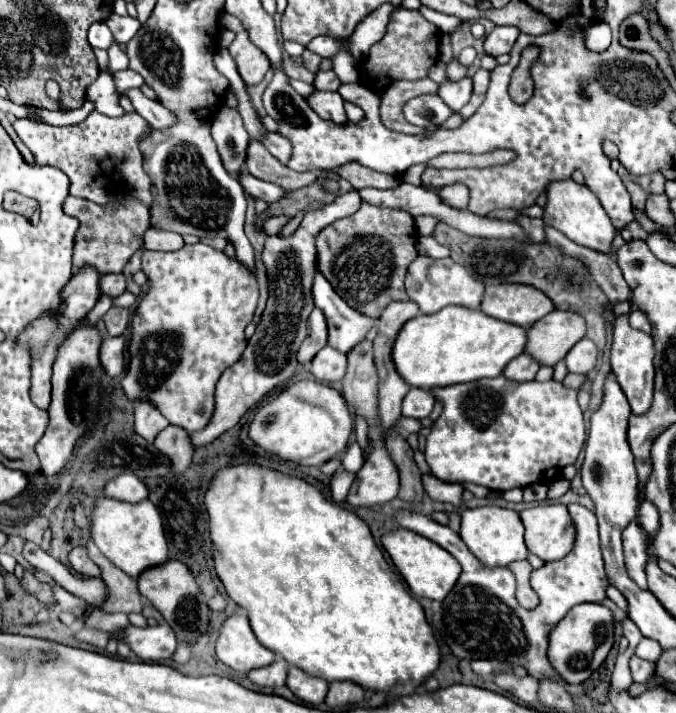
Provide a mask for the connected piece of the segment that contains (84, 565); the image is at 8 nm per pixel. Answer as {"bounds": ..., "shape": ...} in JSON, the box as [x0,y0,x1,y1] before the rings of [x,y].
{"bounds":[69,548,99,576],"shape":[[[73,548],[69,554],[69,564],[75,572],[83,572],[85,576],[99,576],[99,568],[89,560],[85,548]]]}

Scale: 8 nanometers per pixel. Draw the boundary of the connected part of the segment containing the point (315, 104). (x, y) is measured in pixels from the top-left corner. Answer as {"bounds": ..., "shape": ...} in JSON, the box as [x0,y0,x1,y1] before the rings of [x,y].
{"bounds":[305,90,347,124],"shape":[[[313,90],[313,94],[309,94],[305,100],[323,120],[331,120],[337,124],[347,122],[347,116],[343,110],[343,98],[339,96],[339,92]]]}

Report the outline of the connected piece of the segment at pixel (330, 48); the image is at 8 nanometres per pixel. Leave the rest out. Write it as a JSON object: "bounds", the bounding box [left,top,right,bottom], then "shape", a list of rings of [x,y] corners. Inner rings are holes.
{"bounds":[307,36,343,58],"shape":[[[317,36],[317,38],[313,38],[313,40],[307,44],[307,48],[313,50],[315,54],[319,54],[321,58],[331,58],[331,56],[335,56],[341,46],[343,46],[343,44],[341,44],[339,40],[335,40],[335,38],[331,38],[331,36]]]}

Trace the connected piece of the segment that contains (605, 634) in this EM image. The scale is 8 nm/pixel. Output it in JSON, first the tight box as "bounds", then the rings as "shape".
{"bounds":[549,604,615,684],"shape":[[[581,604],[571,608],[567,616],[551,632],[549,660],[567,684],[585,682],[607,658],[615,644],[615,618],[603,604]]]}

